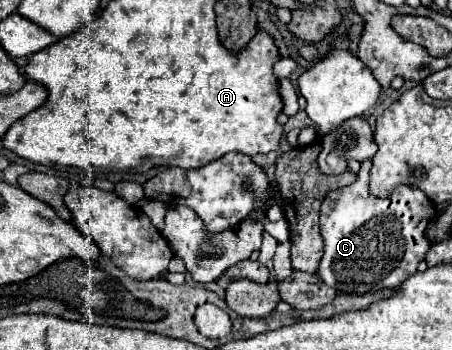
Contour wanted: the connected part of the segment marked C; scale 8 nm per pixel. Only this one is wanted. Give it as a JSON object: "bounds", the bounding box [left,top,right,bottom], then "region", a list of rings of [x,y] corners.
{"bounds":[318,160,436,294],"region":[[[364,160],[358,180],[350,186],[328,190],[320,206],[324,256],[318,276],[330,288],[344,294],[366,294],[400,286],[416,272],[430,248],[424,232],[436,214],[434,204],[422,190],[410,186],[396,186],[386,198],[372,196],[368,190],[370,166],[372,162]]]}

